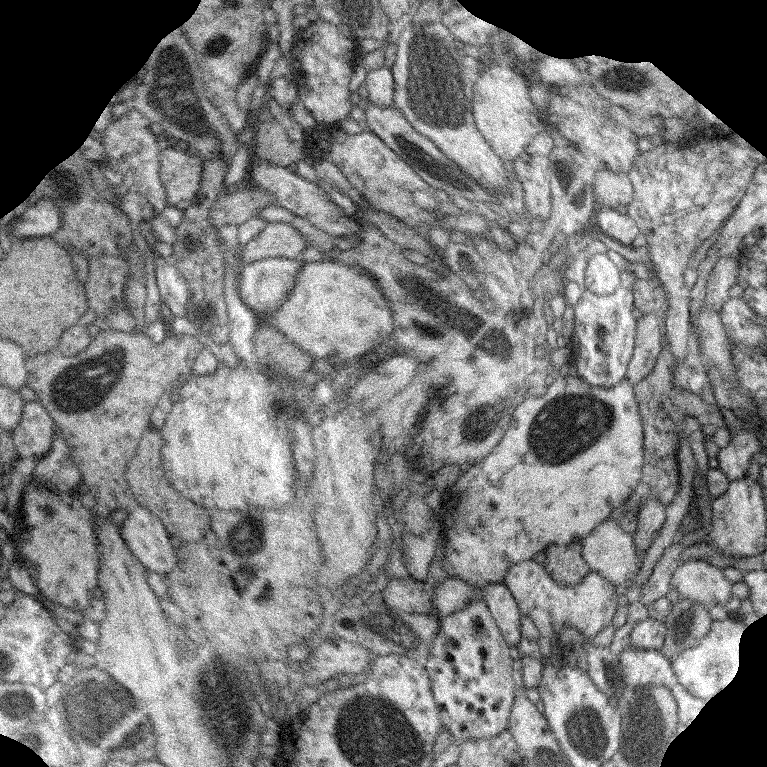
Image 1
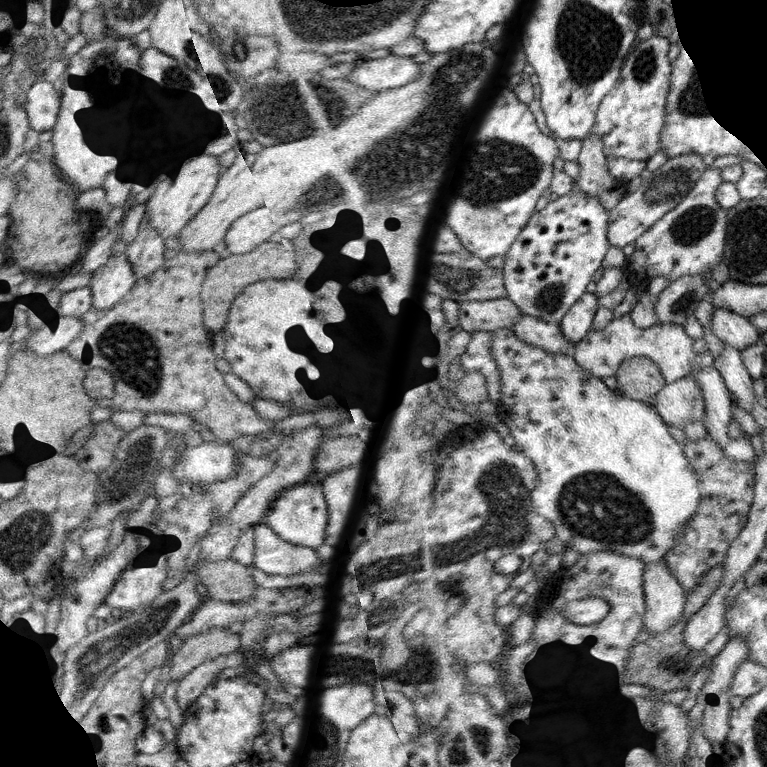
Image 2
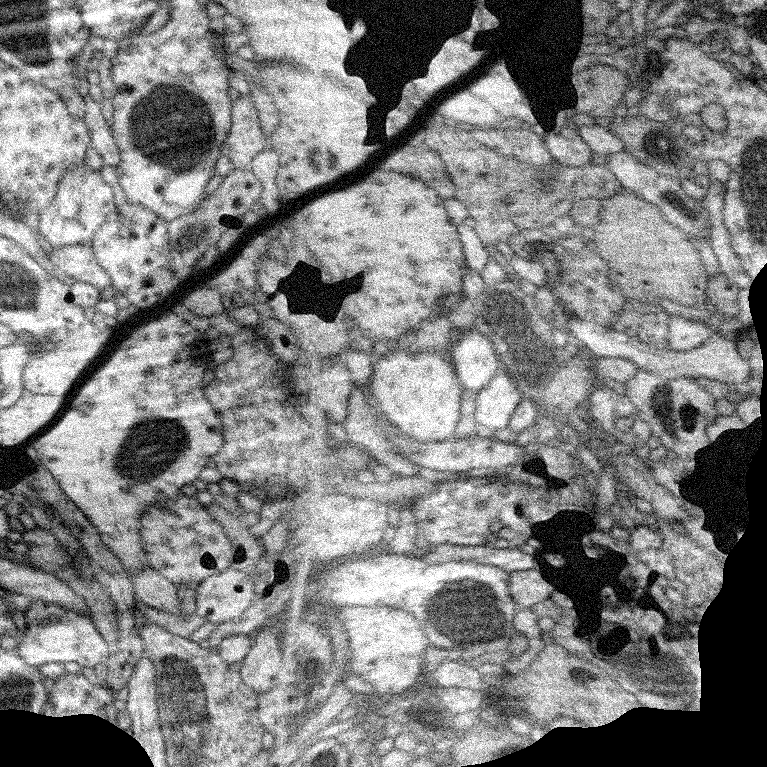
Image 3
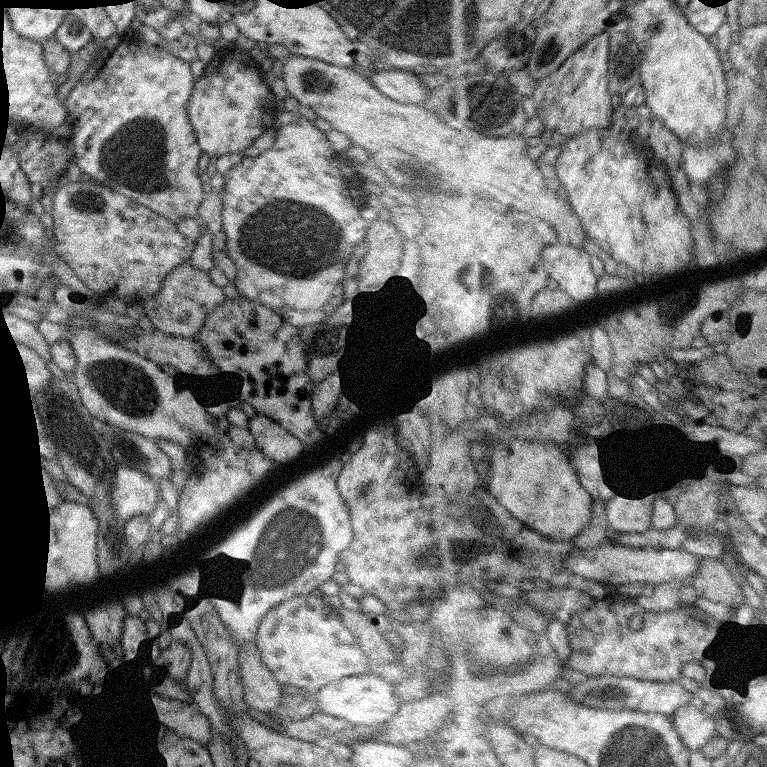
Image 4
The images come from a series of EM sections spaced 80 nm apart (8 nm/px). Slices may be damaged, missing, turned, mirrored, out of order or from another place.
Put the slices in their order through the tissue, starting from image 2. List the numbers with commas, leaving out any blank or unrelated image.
2, 1, 4, 3

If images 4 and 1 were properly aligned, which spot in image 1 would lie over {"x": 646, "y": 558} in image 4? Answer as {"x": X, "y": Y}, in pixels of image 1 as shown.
{"x": 303, "y": 209}

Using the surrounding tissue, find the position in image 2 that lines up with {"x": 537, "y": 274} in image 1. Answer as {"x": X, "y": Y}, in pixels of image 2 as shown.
{"x": 453, "y": 641}

